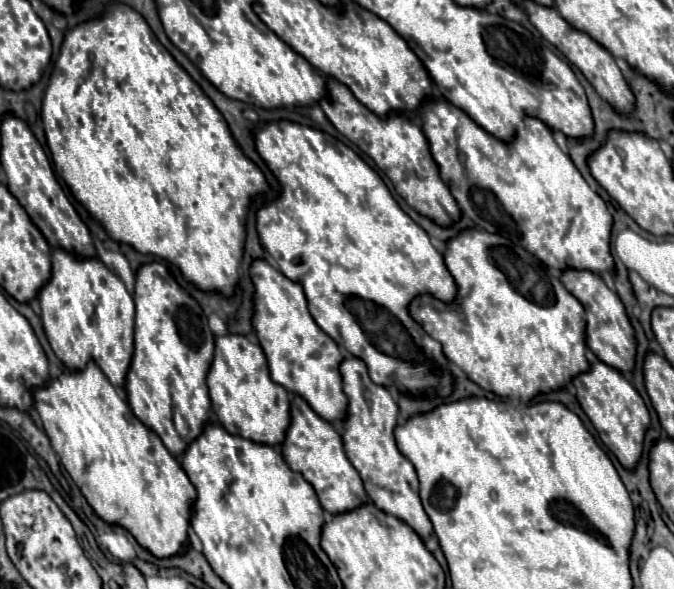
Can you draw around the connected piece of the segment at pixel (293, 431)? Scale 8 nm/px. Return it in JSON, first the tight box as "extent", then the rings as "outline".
{"extent":[280,395,368,513],"outline":[[[294,395],[290,403],[290,425],[280,449],[288,467],[300,473],[314,487],[320,505],[328,513],[344,513],[368,501],[362,479],[344,453],[340,433],[332,427],[330,421],[322,419],[300,395]]]}

